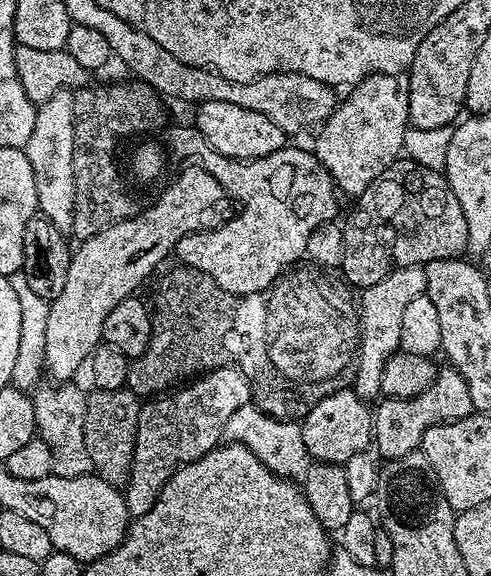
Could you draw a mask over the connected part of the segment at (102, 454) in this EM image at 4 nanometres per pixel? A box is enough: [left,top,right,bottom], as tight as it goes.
[85,388,141,486]

